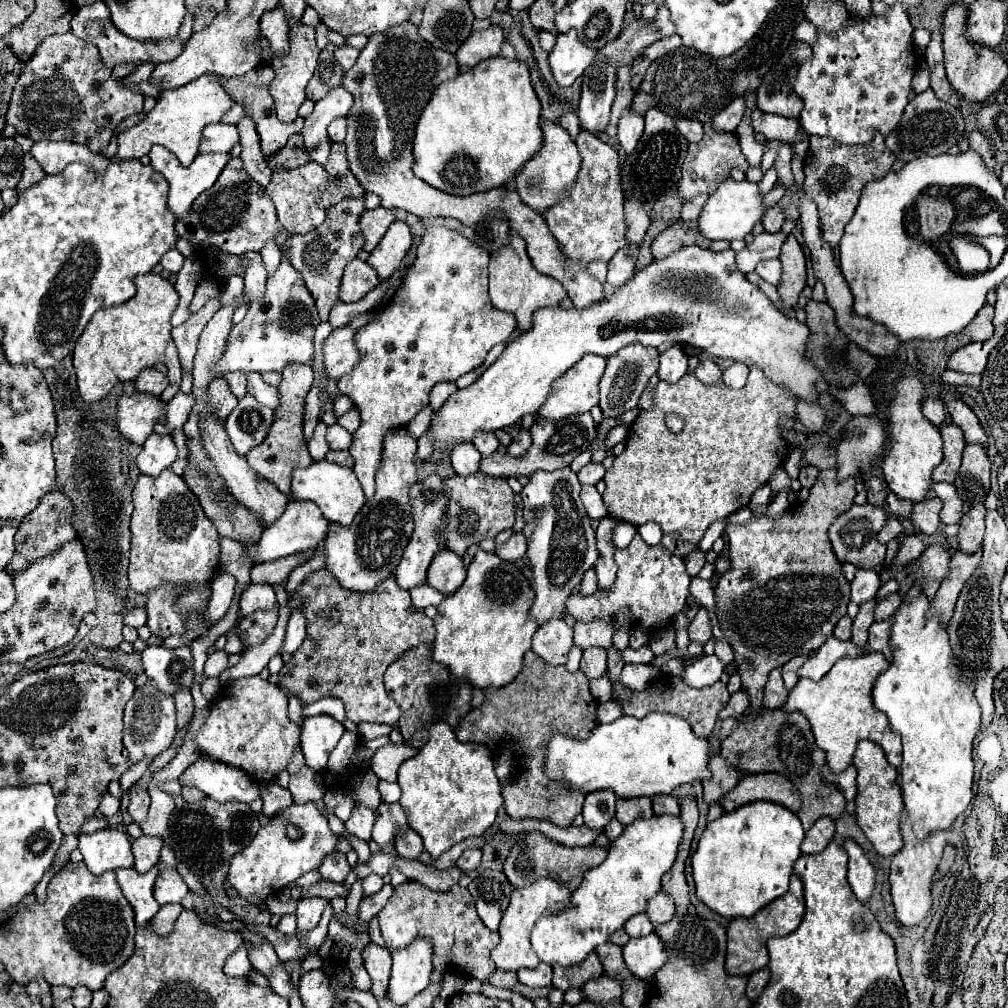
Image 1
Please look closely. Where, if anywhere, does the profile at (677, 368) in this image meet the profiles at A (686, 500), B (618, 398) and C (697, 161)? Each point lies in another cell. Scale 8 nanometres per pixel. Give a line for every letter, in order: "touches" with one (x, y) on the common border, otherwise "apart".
A: touches (674, 383)
B: touches (658, 364)
C: apart

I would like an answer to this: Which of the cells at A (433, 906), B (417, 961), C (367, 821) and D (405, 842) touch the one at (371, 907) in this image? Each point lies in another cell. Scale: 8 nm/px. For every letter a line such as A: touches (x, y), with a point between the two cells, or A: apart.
A: touches (386, 902)
B: apart
C: apart
D: apart

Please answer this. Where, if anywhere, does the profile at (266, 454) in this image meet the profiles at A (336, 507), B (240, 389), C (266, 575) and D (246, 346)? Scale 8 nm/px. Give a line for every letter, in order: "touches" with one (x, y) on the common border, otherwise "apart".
A: touches (291, 474)
B: apart
C: apart
D: touches (294, 363)

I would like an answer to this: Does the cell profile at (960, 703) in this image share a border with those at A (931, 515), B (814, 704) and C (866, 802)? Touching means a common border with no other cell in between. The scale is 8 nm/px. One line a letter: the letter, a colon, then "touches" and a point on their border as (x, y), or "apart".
A: apart
B: touches (887, 716)
C: touches (901, 796)

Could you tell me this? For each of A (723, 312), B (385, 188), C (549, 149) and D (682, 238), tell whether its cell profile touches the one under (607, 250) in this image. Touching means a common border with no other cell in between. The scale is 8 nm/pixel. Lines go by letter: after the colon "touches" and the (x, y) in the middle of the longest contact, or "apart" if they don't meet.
A: apart
B: touches (559, 244)
C: touches (575, 179)
D: apart

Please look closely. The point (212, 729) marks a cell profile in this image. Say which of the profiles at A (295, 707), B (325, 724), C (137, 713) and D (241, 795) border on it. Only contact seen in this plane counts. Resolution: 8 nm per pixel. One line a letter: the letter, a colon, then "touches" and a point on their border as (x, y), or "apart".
A: touches (288, 717)
B: touches (298, 736)
C: apart
D: touches (240, 769)

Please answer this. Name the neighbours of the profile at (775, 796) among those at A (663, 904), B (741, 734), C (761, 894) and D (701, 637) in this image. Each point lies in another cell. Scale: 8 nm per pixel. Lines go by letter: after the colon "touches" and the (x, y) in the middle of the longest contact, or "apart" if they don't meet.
A: apart
B: touches (786, 778)
C: touches (764, 802)
D: apart

